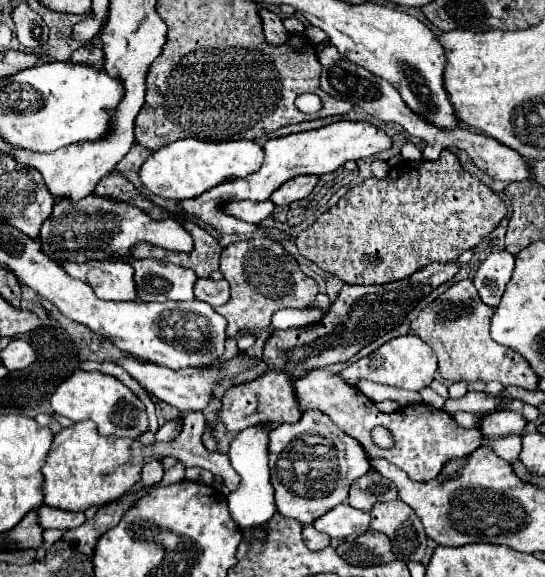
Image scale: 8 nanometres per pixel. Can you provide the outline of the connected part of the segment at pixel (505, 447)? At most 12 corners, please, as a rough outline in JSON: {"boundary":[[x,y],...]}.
{"boundary":[[521,435],[483,439],[501,459],[515,463],[521,453]]}

